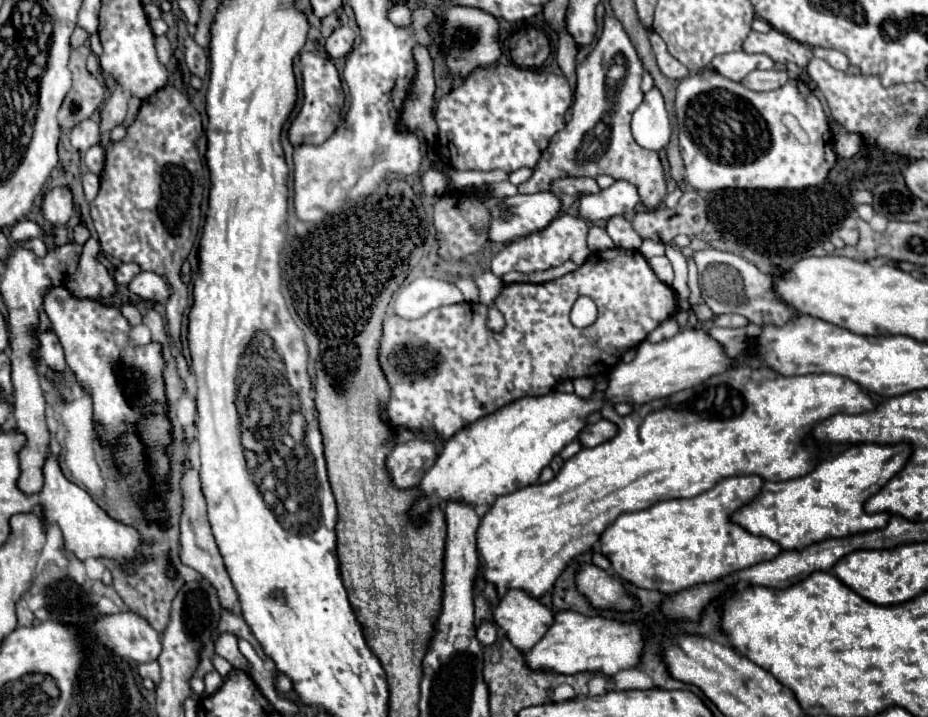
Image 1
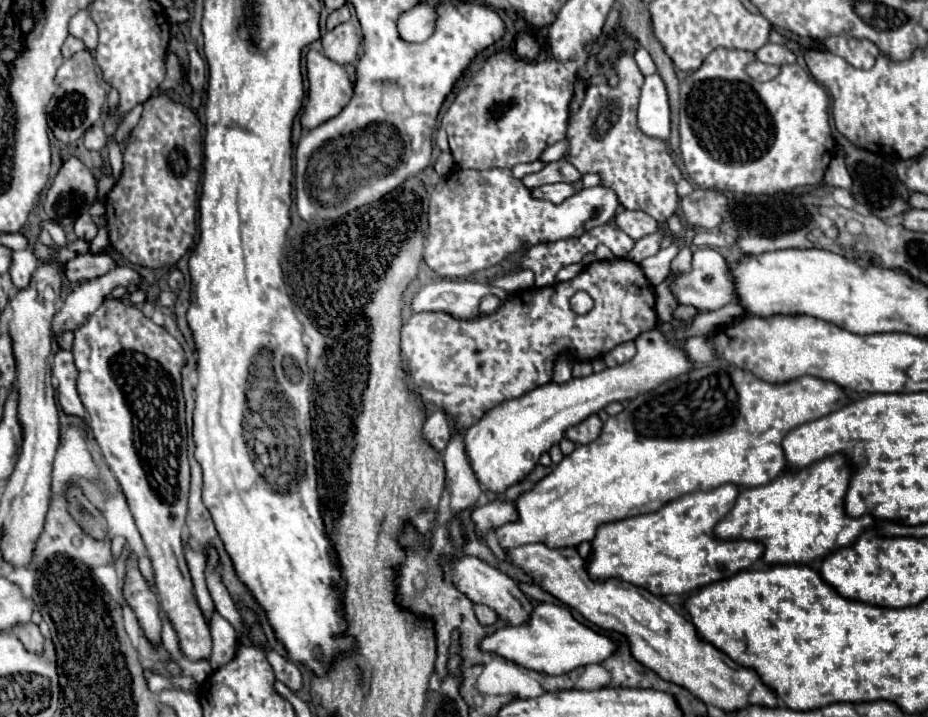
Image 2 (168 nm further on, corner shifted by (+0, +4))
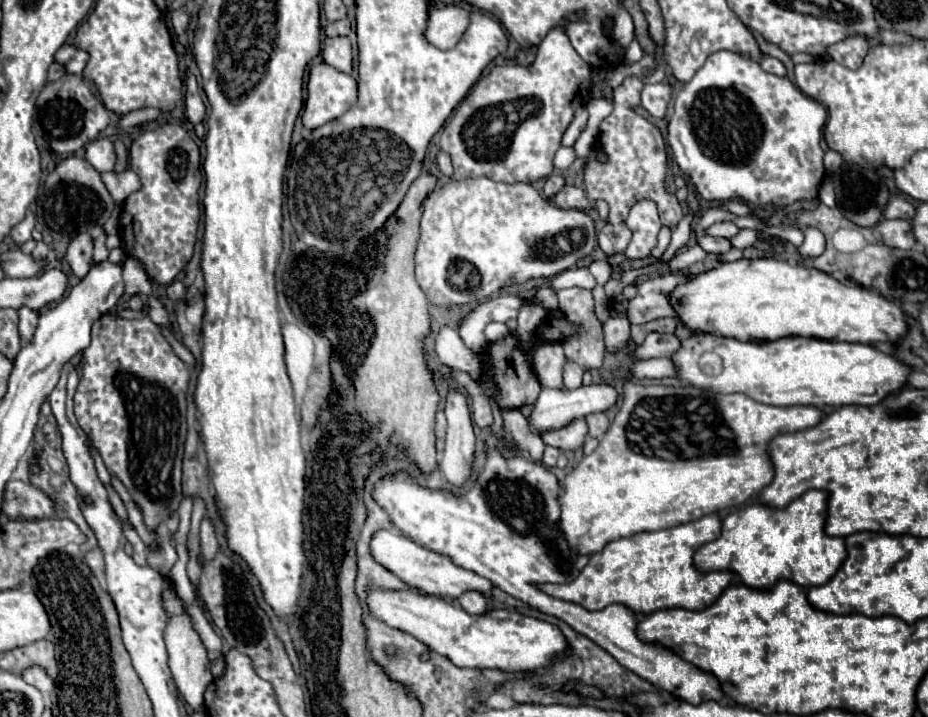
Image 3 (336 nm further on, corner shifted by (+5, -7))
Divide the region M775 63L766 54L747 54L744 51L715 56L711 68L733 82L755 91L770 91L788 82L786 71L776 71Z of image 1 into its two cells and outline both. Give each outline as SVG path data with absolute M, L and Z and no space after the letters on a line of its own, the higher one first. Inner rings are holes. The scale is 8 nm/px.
M744 51L729 52L715 56L711 68L733 82L740 82L750 72L773 69L775 63L766 54L747 54Z
M773 68L765 71L752 71L740 80L740 84L750 90L770 91L784 86L788 79L786 71L776 71Z

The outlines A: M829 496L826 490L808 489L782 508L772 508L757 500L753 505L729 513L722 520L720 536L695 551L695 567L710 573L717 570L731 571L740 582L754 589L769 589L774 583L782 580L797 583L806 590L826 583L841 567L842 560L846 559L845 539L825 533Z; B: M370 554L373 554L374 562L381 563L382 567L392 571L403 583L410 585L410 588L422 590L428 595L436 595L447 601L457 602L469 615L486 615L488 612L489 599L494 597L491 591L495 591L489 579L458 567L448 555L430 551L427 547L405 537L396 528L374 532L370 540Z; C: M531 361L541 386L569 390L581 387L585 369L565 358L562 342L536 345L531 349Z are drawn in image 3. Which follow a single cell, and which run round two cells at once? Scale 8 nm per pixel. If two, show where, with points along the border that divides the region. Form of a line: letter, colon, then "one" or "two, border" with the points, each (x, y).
A: one
B: two, border (457, 601), (469, 590), (479, 592), (488, 601)
C: two, border (568, 360), (562, 370), (564, 386)

